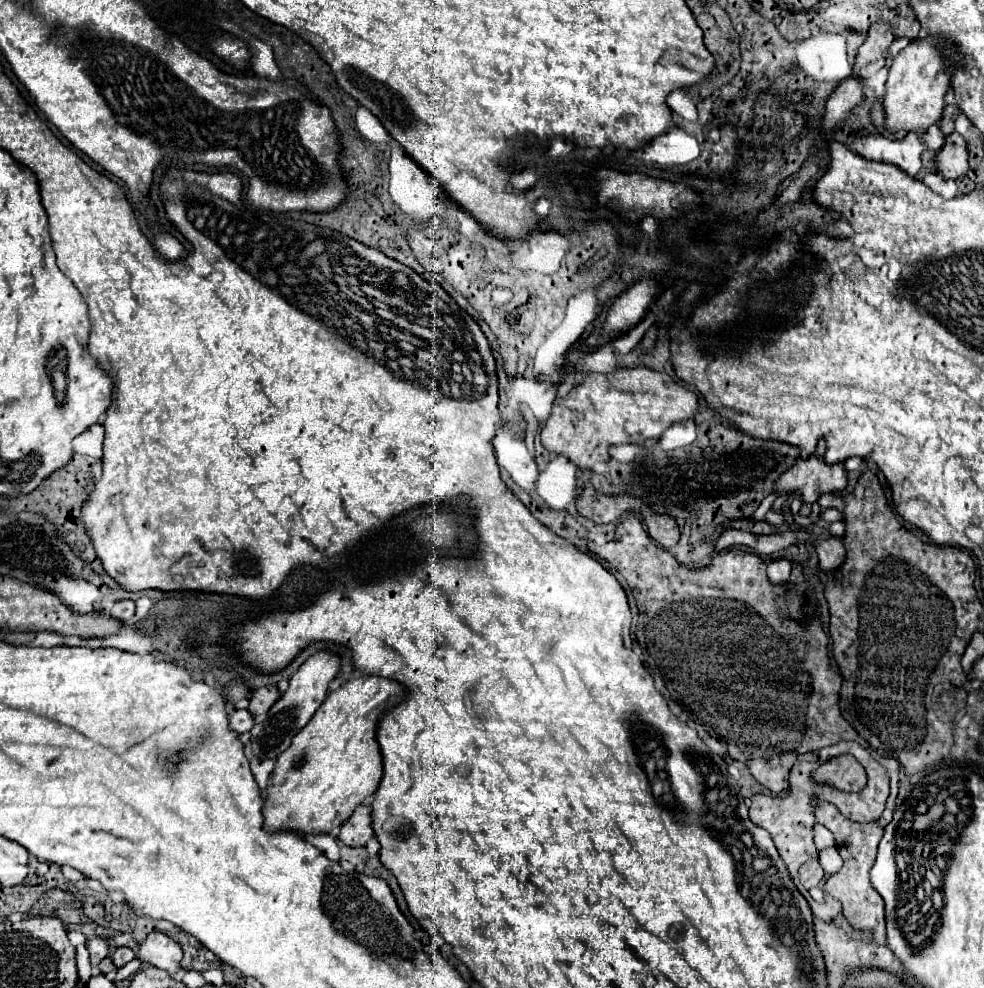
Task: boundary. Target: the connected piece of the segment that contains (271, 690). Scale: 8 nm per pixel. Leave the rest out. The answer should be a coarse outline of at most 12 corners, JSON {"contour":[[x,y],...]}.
{"contour":[[275,686],[259,688],[249,698],[253,718],[265,714],[279,698]]}

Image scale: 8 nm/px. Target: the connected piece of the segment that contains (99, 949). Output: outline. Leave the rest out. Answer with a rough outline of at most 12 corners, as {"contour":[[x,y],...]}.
{"contour":[[105,938],[87,940],[91,966],[109,956],[109,942]]}

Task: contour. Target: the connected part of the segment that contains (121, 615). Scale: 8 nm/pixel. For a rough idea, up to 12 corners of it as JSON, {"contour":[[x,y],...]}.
{"contour":[[131,600],[115,602],[109,614],[119,622],[133,618]]}

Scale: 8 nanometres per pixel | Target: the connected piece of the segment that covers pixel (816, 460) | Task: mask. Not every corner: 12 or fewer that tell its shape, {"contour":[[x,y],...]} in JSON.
{"contour":[[823,440],[797,460],[773,492],[813,504],[847,486],[843,464],[823,462]]}

